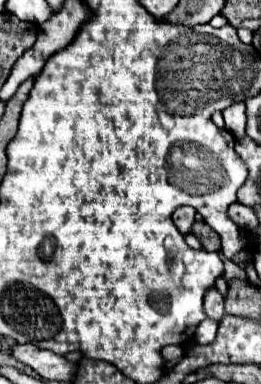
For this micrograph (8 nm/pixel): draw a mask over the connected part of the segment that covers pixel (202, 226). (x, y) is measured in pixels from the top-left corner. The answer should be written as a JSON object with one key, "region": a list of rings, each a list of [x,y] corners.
{"region":[[[196,222],[194,224],[194,236],[202,242],[204,250],[220,252],[220,238],[218,238],[218,234],[206,222]]]}

